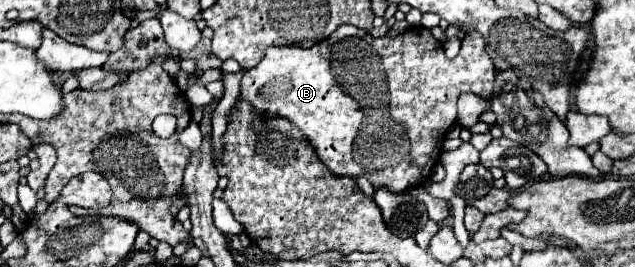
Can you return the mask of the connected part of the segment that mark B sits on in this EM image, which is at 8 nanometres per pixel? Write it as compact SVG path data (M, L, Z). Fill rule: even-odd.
M340 26L332 36L328 36L326 40L322 40L322 44L314 44L314 48L268 48L266 56L258 62L258 66L246 70L244 78L242 78L242 100L252 102L252 106L258 112L274 112L280 114L282 118L288 118L290 122L298 124L298 128L302 128L302 132L310 138L310 142L314 144L318 158L336 174L336 176L348 176L348 178L360 178L366 176L374 188L392 188L392 192L404 192L412 186L422 186L428 182L430 172L434 162L438 162L440 152L442 152L442 136L446 134L446 130L456 122L456 100L462 92L474 92L482 98L490 98L492 96L492 78L494 76L494 64L490 60L490 56L486 54L484 48L484 38L480 32L470 32L470 44L462 42L462 48L458 52L458 56L454 60L448 60L444 54L442 44L430 34L430 30L426 28L414 28L408 30L404 34L398 34L394 38L372 38L370 32L356 28L356 26Z

